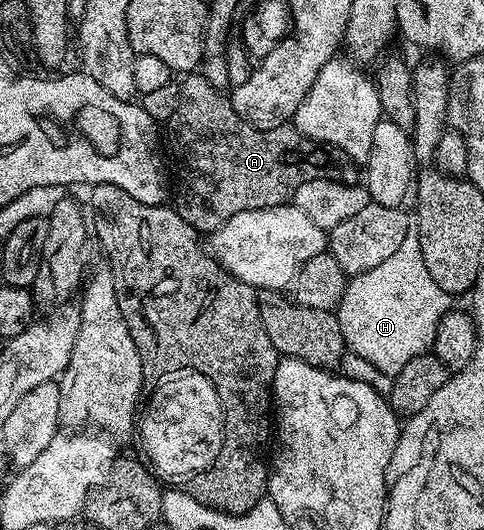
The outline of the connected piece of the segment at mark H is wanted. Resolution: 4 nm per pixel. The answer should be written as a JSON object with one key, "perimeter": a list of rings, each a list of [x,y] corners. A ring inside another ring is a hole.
{"perimeter":[[[409,229],[398,250],[386,257],[382,265],[374,265],[361,275],[353,275],[345,282],[340,303],[334,309],[338,325],[342,329],[345,348],[357,355],[357,360],[368,363],[381,376],[397,375],[402,365],[407,365],[413,357],[427,355],[432,350],[432,342],[438,329],[438,321],[453,306],[453,296],[448,295],[430,277],[426,270],[426,261],[422,261],[420,235]]]}

